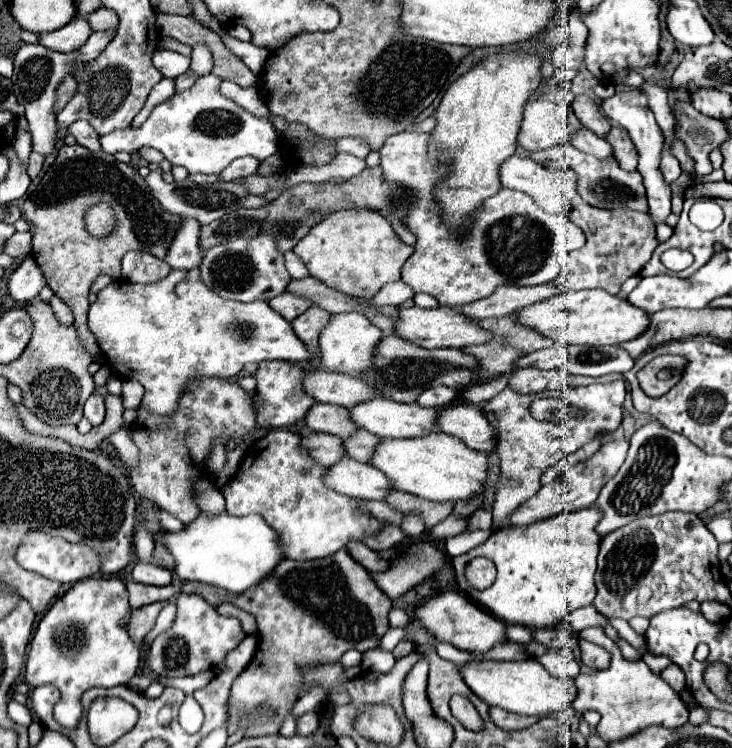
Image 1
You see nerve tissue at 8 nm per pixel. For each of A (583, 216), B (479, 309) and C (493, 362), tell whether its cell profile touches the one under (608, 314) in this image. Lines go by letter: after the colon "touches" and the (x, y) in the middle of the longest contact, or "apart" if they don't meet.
A: touches (599, 288)
B: touches (536, 301)
C: touches (530, 328)

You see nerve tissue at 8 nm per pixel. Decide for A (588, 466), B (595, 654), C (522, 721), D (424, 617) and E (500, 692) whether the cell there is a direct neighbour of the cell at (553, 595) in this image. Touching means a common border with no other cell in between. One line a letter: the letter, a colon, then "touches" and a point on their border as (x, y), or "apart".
A: touches (548, 517)
B: apart
C: apart
D: touches (481, 606)
E: apart

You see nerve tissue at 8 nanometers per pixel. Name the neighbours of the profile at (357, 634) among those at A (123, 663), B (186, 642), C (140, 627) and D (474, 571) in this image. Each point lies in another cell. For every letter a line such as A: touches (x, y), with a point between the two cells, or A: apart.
A: touches (128, 594)
B: touches (201, 597)
C: touches (148, 603)
D: apart

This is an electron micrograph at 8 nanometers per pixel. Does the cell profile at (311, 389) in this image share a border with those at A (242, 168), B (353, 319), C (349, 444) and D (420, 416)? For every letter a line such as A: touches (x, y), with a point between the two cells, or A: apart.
A: apart
B: touches (337, 371)
C: apart
D: touches (363, 401)

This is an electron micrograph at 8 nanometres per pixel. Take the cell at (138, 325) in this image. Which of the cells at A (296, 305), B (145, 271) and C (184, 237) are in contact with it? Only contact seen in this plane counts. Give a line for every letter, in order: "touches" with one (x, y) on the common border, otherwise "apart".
A: touches (278, 312)
B: touches (145, 282)
C: touches (184, 269)

